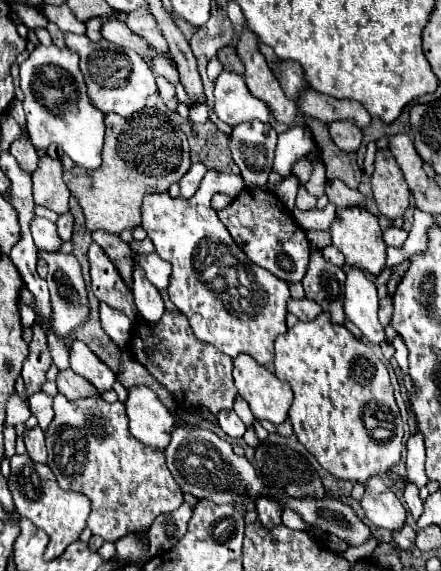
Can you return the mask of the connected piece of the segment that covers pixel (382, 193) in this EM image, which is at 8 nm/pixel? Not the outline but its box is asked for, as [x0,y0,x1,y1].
[372,149,410,219]

